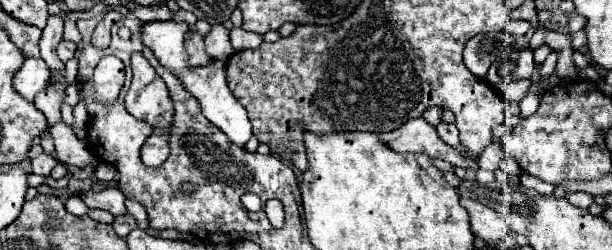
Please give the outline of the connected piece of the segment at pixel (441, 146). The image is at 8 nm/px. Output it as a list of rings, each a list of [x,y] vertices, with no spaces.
[[[415,118],[405,122],[403,126],[399,126],[393,132],[381,134],[383,142],[387,142],[395,152],[423,152],[431,158],[441,158],[453,166],[461,166],[461,168],[473,168],[477,170],[477,162],[475,160],[467,160],[463,158],[453,146],[445,144],[439,134],[437,128],[433,124],[429,124],[425,118]]]

